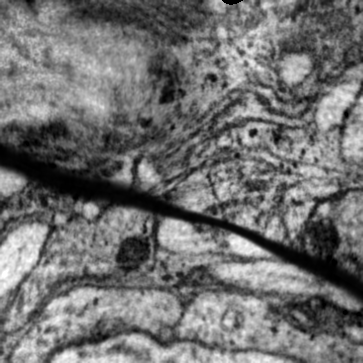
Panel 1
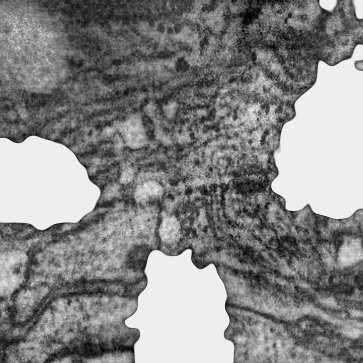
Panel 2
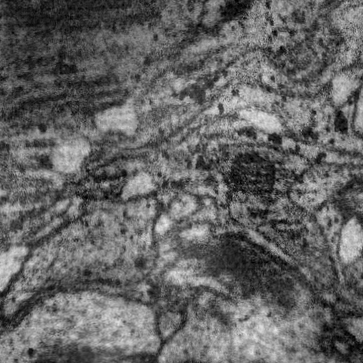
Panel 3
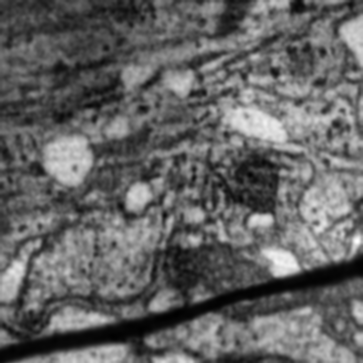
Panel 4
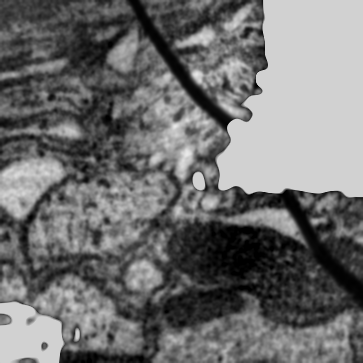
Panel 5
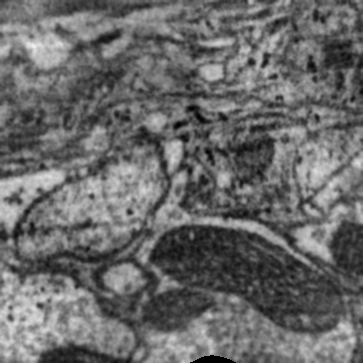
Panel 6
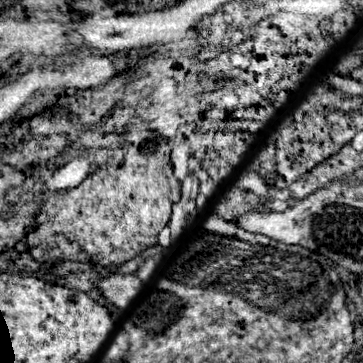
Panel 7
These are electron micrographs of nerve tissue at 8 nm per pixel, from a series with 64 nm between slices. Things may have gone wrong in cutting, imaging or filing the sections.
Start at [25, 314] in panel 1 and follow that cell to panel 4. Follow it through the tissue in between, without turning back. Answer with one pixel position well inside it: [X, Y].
[110, 257]

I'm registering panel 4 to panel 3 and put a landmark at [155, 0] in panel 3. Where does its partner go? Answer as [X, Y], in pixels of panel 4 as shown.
[162, 7]

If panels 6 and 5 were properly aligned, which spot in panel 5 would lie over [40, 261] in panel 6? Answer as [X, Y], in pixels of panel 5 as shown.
[49, 257]

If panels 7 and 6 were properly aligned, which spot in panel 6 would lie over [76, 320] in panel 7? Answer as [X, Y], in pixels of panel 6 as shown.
[59, 305]

